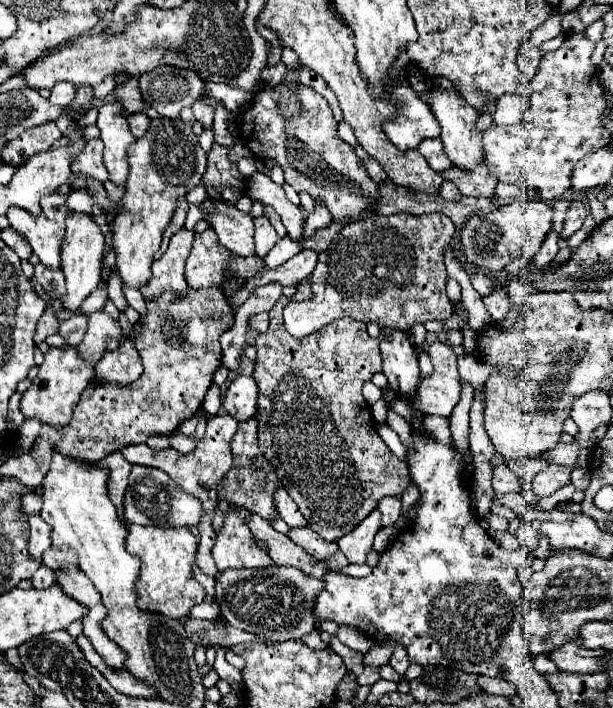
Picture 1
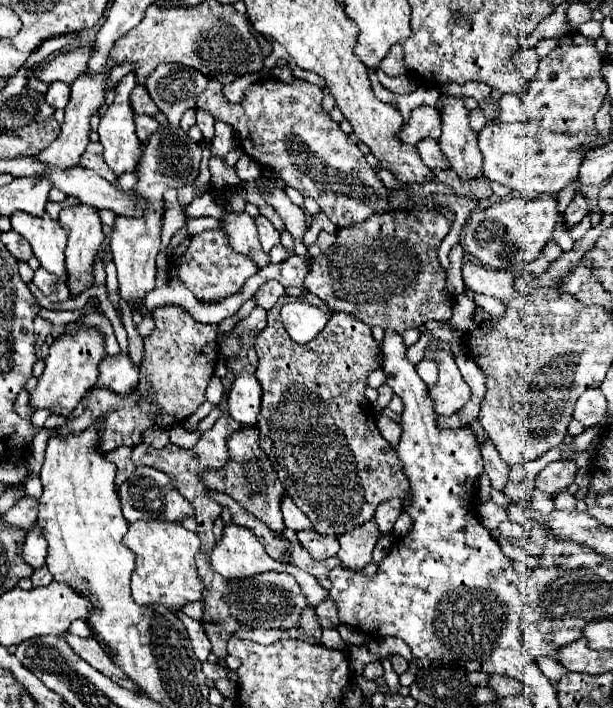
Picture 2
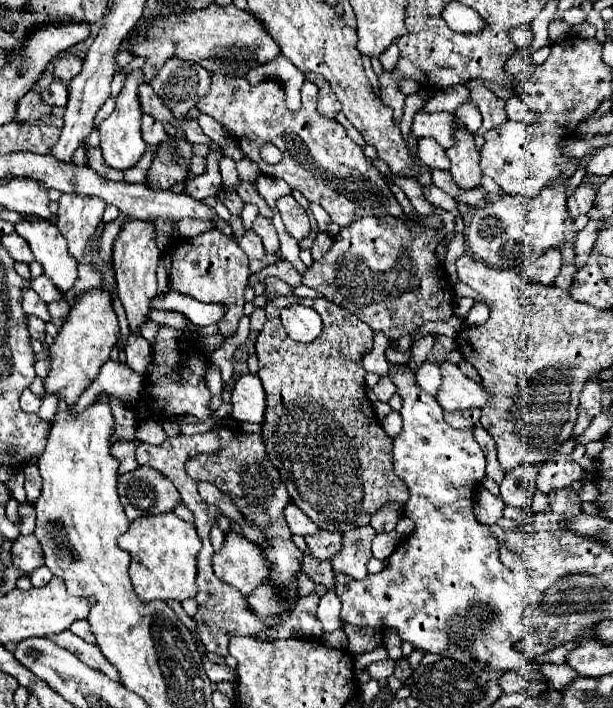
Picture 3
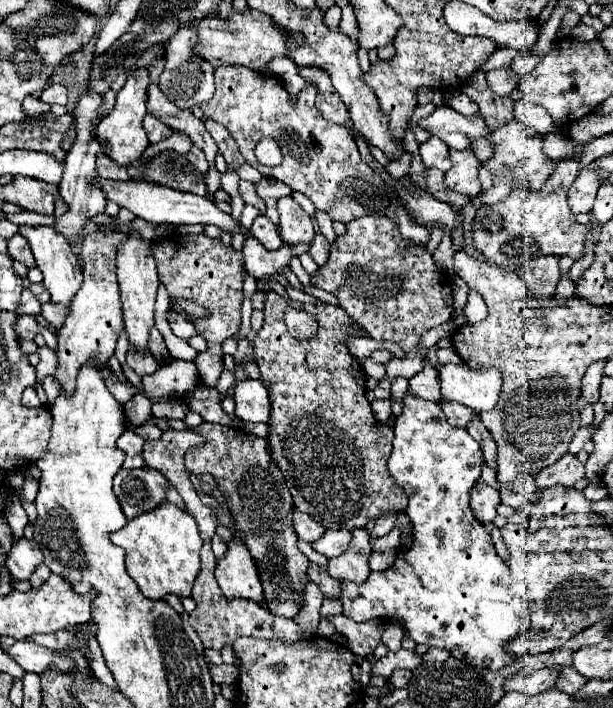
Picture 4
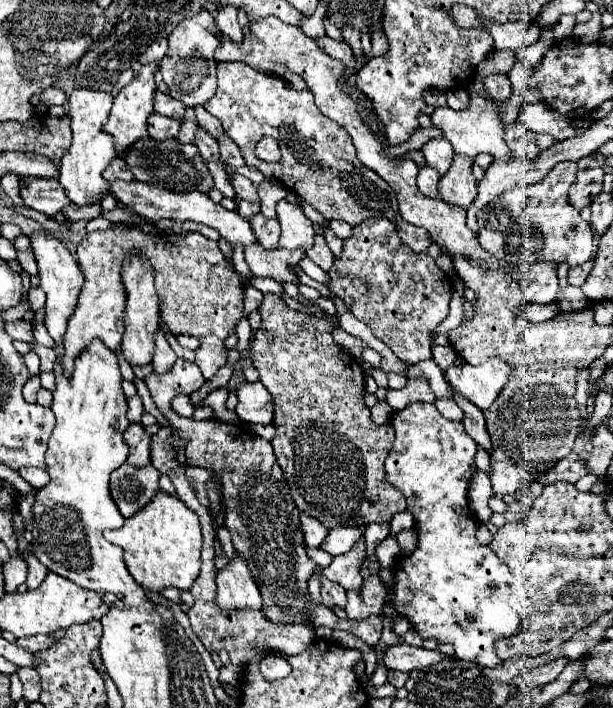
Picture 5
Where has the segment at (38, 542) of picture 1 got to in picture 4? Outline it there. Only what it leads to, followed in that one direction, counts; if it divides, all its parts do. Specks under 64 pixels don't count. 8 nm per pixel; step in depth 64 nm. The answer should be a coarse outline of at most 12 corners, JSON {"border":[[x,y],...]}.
{"border":[[20,538],[8,552],[14,580],[28,580],[44,556],[34,540]]}

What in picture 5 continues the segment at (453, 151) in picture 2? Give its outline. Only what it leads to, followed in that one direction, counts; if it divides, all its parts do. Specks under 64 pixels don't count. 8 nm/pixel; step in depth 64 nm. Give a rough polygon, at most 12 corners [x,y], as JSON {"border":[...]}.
{"border":[[456,154],[440,180],[444,202],[468,208],[478,194],[474,158]]}

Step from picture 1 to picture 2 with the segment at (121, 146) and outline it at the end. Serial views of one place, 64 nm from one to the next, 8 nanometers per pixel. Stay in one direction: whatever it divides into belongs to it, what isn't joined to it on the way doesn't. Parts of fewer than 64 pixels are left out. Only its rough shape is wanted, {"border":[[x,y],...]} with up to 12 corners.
{"border":[[134,74],[118,82],[114,102],[100,116],[104,162],[116,176],[140,156],[128,94]]}

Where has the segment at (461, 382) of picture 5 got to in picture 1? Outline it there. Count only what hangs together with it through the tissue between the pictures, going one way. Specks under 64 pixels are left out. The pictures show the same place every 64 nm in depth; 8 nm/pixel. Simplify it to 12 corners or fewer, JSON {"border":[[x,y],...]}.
{"border":[[428,346],[432,374],[422,376],[410,404],[450,416],[460,400],[456,354]]}

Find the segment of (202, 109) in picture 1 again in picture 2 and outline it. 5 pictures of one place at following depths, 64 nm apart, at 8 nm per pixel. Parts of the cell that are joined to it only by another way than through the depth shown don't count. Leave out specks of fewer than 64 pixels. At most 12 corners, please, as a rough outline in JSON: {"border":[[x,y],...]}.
{"border":[[196,108],[196,124],[204,138],[214,138],[214,118]]}

